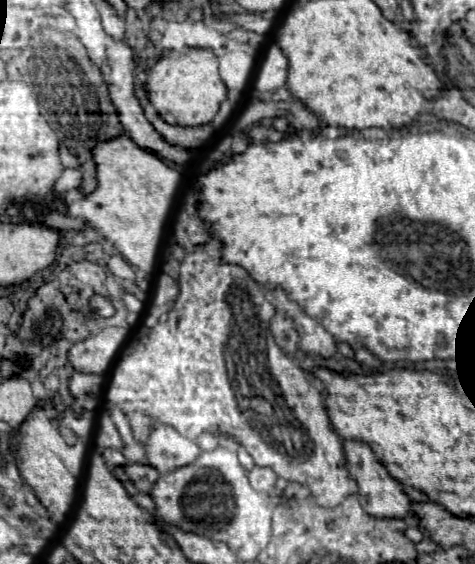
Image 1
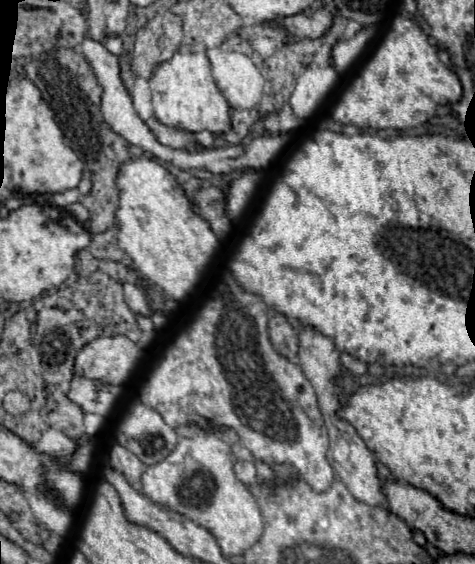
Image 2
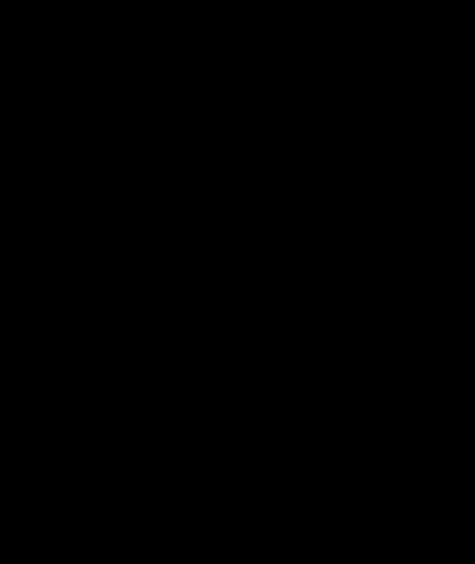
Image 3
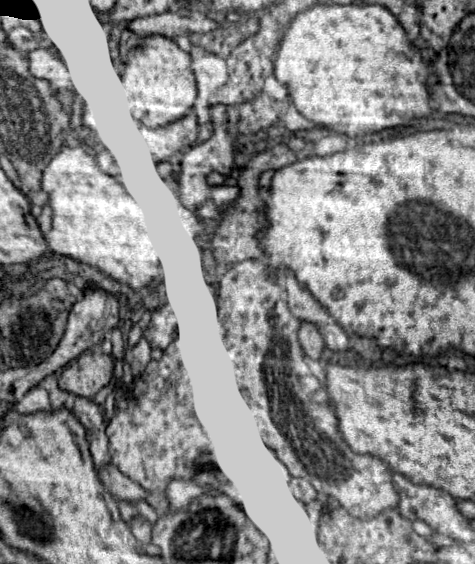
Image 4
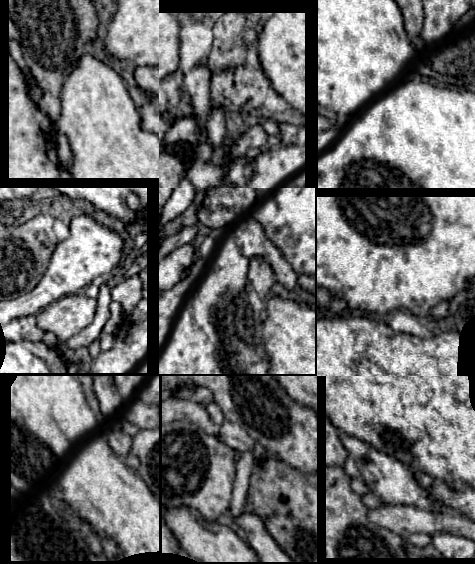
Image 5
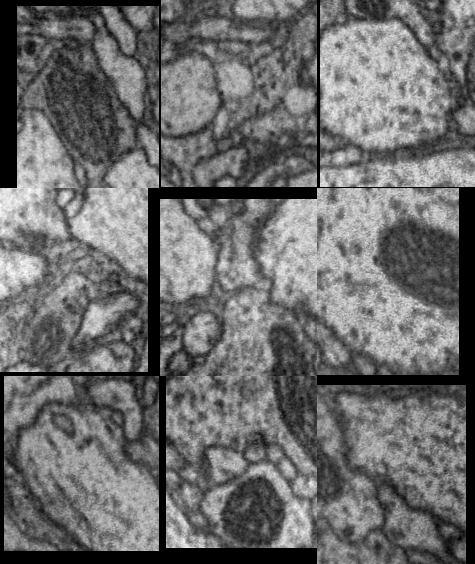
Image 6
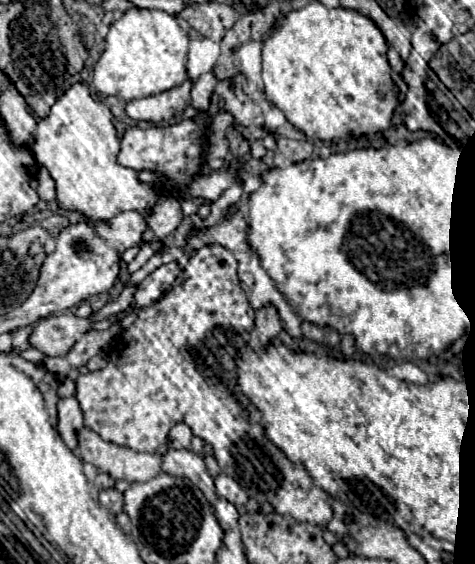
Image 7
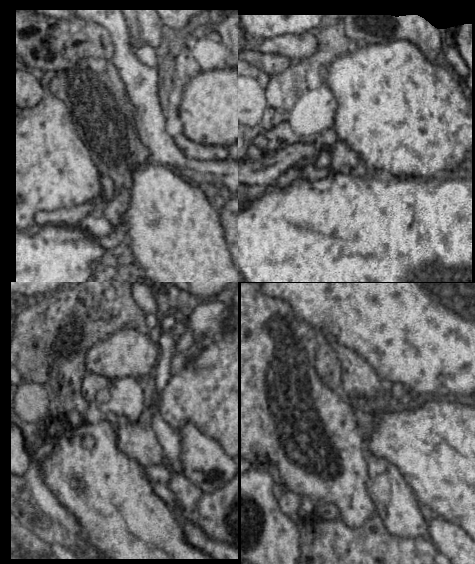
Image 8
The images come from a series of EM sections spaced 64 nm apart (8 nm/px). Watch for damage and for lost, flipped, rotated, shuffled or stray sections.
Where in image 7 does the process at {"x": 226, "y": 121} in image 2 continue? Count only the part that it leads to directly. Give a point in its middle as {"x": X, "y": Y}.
{"x": 145, "y": 53}

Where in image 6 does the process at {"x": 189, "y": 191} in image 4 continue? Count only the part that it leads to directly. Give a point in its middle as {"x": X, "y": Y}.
{"x": 232, "y": 162}

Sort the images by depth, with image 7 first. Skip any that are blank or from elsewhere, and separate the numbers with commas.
7, 5, 4, 6, 1, 8, 2

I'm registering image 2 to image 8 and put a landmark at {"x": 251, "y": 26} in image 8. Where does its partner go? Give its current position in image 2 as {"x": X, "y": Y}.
{"x": 239, "y": 1}

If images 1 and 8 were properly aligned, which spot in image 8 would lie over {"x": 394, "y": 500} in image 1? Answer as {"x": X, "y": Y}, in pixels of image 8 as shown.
{"x": 419, "y": 525}

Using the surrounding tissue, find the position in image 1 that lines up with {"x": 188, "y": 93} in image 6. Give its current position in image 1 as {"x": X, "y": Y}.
{"x": 191, "y": 80}

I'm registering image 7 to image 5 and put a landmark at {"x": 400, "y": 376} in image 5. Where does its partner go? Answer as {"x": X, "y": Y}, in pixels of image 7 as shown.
{"x": 391, "y": 440}

